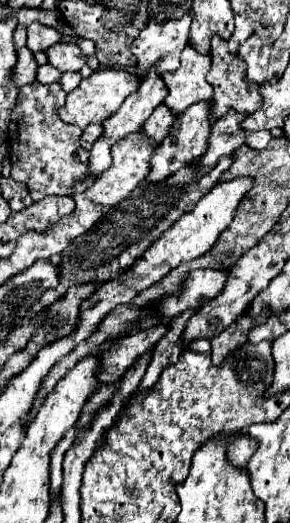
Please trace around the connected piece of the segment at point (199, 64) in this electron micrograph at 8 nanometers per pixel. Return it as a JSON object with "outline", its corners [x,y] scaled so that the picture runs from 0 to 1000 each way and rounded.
{"outline":[[[645,86],[624,105],[624,128],[597,140],[555,143],[583,166],[583,182],[569,185],[562,197],[603,216],[631,216],[652,201],[728,189],[734,174],[707,151],[721,128],[728,101],[693,105],[659,86]]]}

